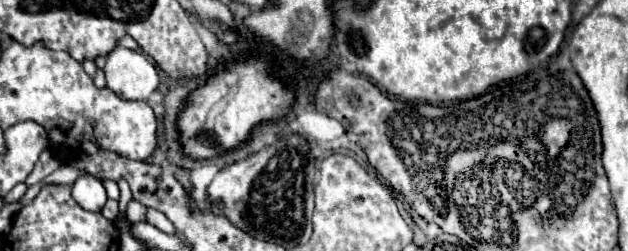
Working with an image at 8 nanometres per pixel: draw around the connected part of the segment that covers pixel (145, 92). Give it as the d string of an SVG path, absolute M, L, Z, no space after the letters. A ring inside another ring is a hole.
M116 47L106 57L106 85L120 99L148 99L158 89L158 71L140 51Z

